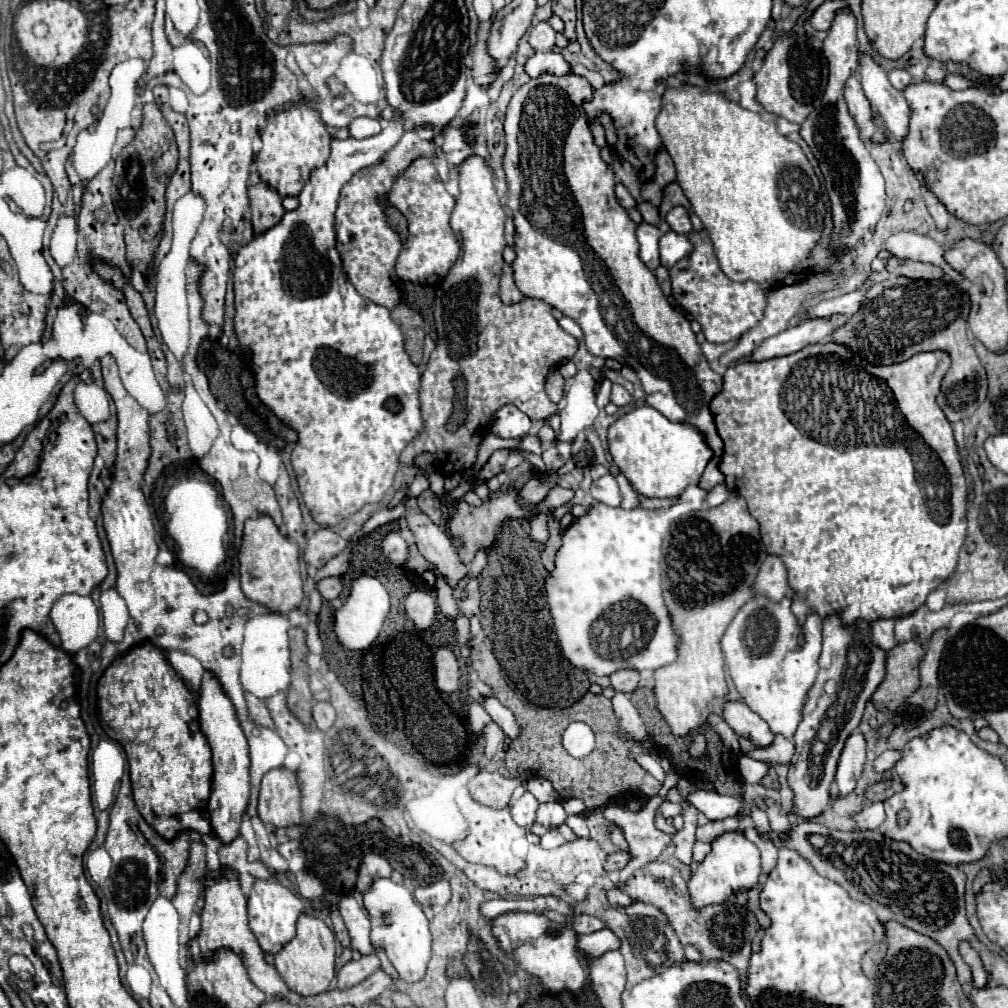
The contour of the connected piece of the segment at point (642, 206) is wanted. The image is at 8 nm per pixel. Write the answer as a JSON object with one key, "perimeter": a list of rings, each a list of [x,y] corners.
{"perimeter":[[[637,202],[637,210],[641,212],[645,222],[659,226],[659,212],[657,212],[657,208],[651,202]]]}

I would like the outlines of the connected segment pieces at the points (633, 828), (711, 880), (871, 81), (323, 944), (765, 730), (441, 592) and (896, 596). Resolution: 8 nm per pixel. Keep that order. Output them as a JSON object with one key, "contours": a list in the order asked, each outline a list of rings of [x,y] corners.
{"contours":[[[[667,772],[667,774],[665,774],[665,780],[663,780],[663,784],[661,784],[659,792],[657,792],[649,802],[647,802],[647,808],[643,808],[643,810],[641,810],[641,818],[639,818],[639,816],[635,816],[635,814],[627,816],[627,812],[625,812],[621,806],[617,806],[615,802],[609,802],[609,804],[603,808],[603,818],[605,818],[605,820],[609,820],[609,822],[615,822],[617,826],[621,826],[621,828],[623,828],[625,838],[627,838],[627,842],[629,842],[631,856],[633,856],[633,860],[631,860],[631,862],[629,862],[629,864],[619,872],[619,886],[621,886],[621,884],[625,884],[637,868],[641,868],[641,866],[645,866],[645,864],[649,864],[649,862],[657,860],[657,858],[659,858],[659,854],[661,854],[661,852],[663,852],[663,850],[673,842],[673,834],[661,832],[661,830],[657,830],[657,828],[655,828],[653,816],[655,816],[655,810],[661,806],[661,802],[665,802],[665,800],[667,800],[667,792],[669,792],[673,786],[677,786],[677,780],[679,780],[679,778],[677,778],[673,772]]],[[[741,830],[723,832],[719,838],[715,838],[711,852],[703,860],[703,866],[695,870],[695,874],[689,880],[689,894],[693,898],[695,908],[707,906],[707,904],[721,904],[731,894],[735,894],[741,888],[753,888],[757,884],[757,878],[761,874],[761,856],[759,848],[745,838]]],[[[869,54],[859,56],[859,64],[861,64],[861,86],[865,90],[867,100],[885,122],[887,132],[901,144],[909,132],[911,116],[903,92],[889,84],[889,78],[883,72],[883,68],[875,64],[875,60]]],[[[301,914],[297,920],[297,936],[275,954],[275,968],[285,980],[287,988],[299,996],[315,996],[329,988],[335,976],[335,934],[323,920]]],[[[723,702],[723,720],[737,736],[749,738],[753,744],[765,746],[773,742],[773,734],[765,720],[761,720],[761,716],[757,716],[745,702]]],[[[445,582],[445,586],[435,586],[435,590],[437,590],[437,606],[439,606],[439,610],[445,614],[447,620],[457,620],[459,612],[457,612],[457,606],[455,606],[449,584]]],[[[821,342],[809,344],[801,352],[789,356],[777,356],[773,360],[753,362],[741,360],[727,368],[723,374],[723,390],[713,398],[711,412],[715,416],[715,424],[719,436],[725,442],[725,454],[721,460],[721,472],[727,478],[727,488],[737,492],[747,500],[749,514],[759,522],[761,540],[769,554],[781,556],[787,574],[789,588],[793,600],[793,614],[799,624],[805,624],[805,616],[819,614],[827,618],[829,614],[837,614],[843,626],[853,626],[857,620],[875,622],[883,618],[901,618],[913,614],[919,606],[925,604],[925,598],[937,590],[939,584],[949,580],[955,572],[957,556],[965,540],[967,532],[967,480],[965,470],[961,466],[961,456],[957,452],[957,442],[953,436],[951,422],[945,418],[937,404],[937,396],[941,392],[941,380],[951,366],[951,358],[947,352],[919,352],[909,360],[891,364],[891,366],[873,366],[867,362],[853,362],[853,352],[845,348],[845,344]]]]}

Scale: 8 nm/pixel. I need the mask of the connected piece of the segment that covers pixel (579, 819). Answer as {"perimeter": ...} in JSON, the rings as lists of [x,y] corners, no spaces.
{"perimeter":[[[579,814],[579,816],[567,816],[567,826],[573,830],[575,836],[589,836],[587,820],[585,820],[583,814]]]}

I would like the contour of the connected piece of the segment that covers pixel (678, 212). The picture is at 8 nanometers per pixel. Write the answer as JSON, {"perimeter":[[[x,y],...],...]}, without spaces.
{"perimeter":[[[677,206],[677,208],[673,208],[673,210],[667,214],[667,224],[669,224],[671,230],[675,230],[677,234],[689,234],[689,232],[693,230],[691,220],[689,220],[689,212],[687,212],[683,206]]]}

